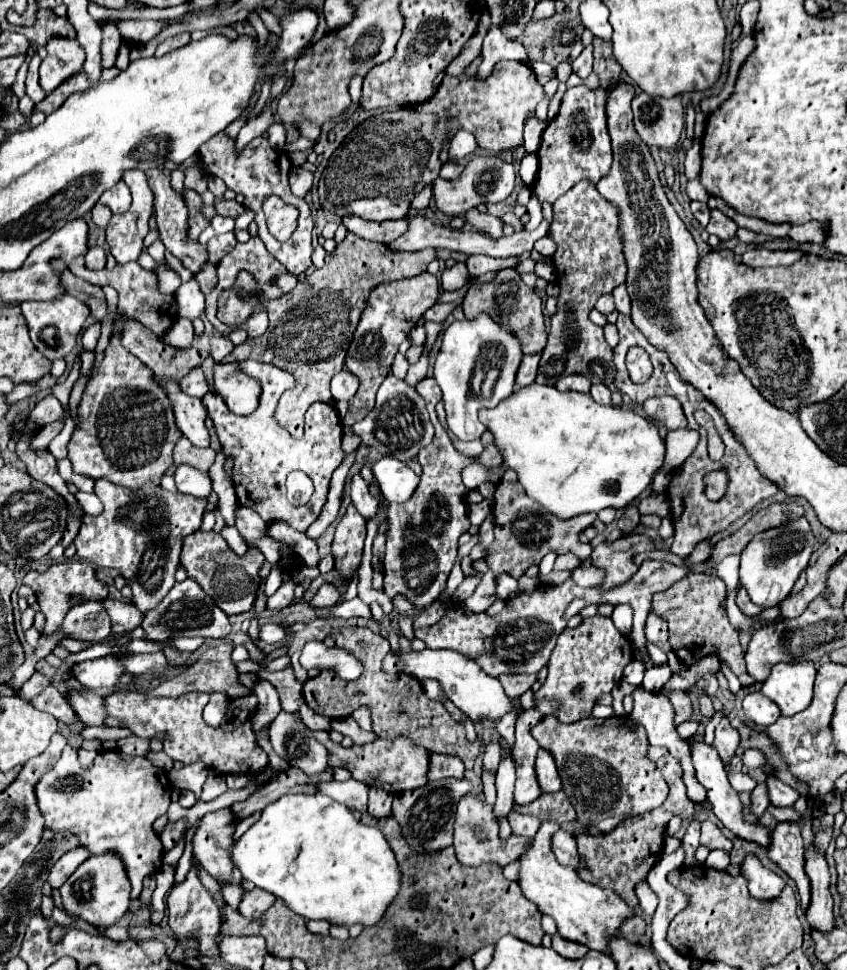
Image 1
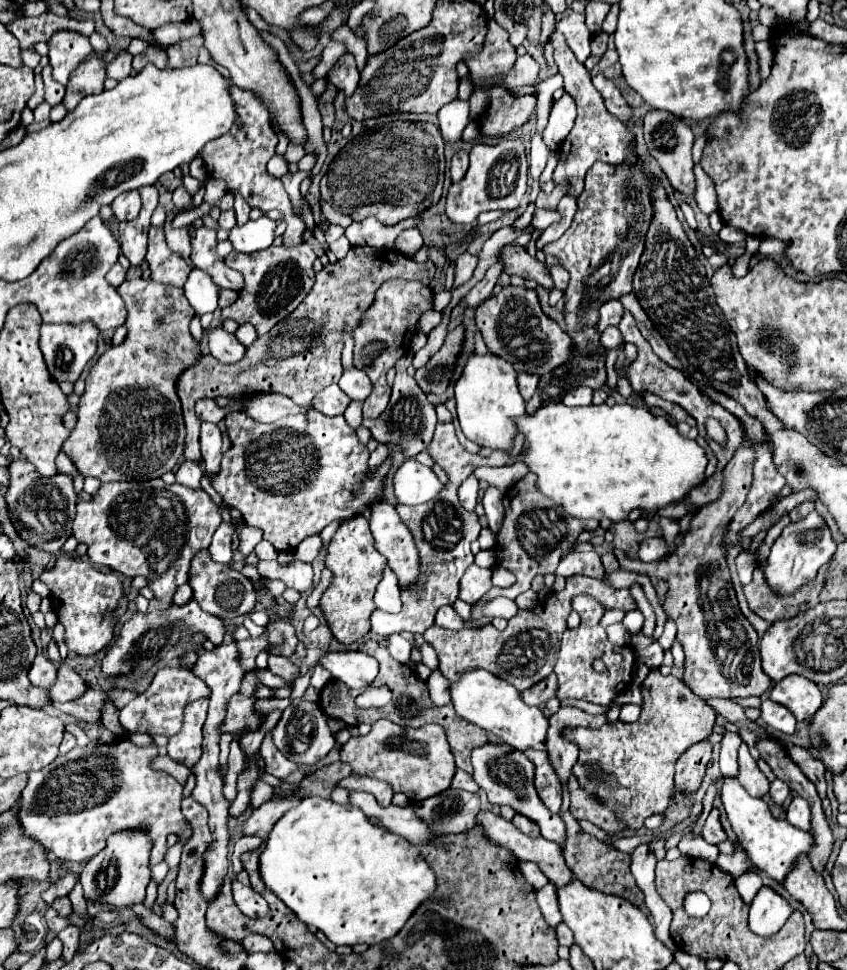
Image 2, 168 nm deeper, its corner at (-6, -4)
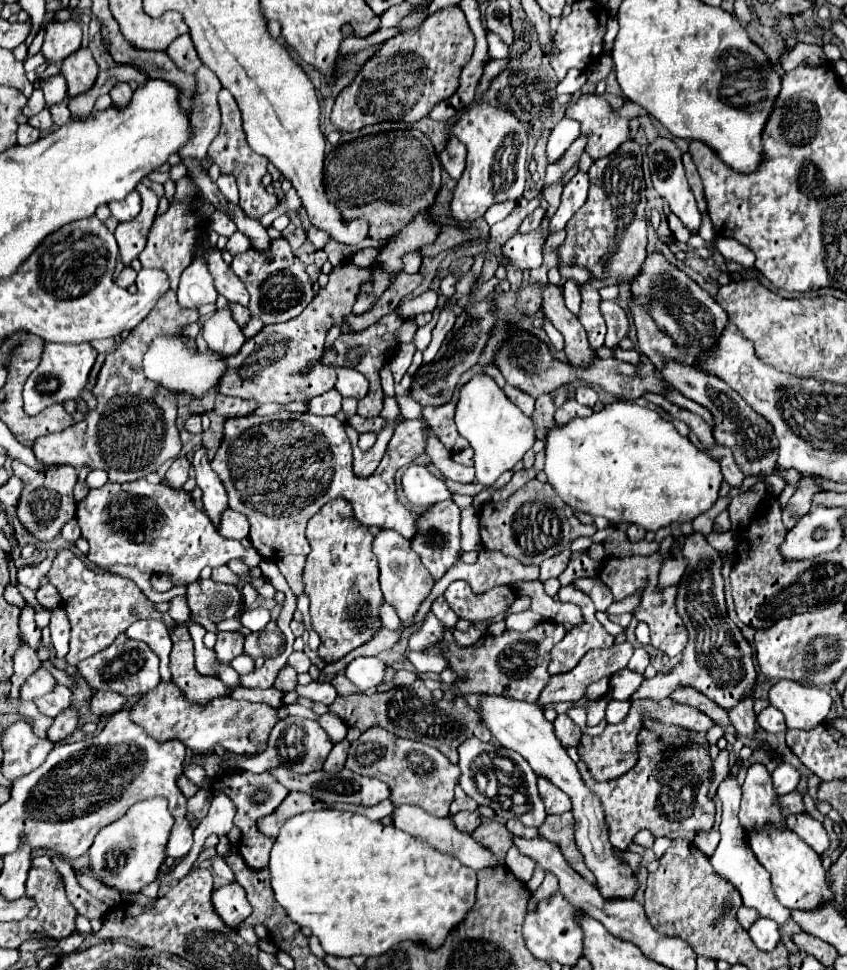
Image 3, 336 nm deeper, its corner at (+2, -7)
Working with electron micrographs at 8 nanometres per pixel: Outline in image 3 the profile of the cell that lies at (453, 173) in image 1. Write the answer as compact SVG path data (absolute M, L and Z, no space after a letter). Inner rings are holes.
M455 136L449 138L445 150L441 152L441 164L453 180L461 178L461 172L465 168L465 152L465 146Z

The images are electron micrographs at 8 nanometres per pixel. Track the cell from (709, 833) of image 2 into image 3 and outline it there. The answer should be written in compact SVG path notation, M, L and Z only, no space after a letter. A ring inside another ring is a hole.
M643 730L639 746L643 748L643 754L639 754L635 770L615 778L615 782L595 782L591 774L587 774L587 766L581 760L577 762L583 784L601 800L609 842L619 850L627 850L635 832L643 828L651 830L655 836L667 836L677 830L709 832L715 816L715 804L707 798L707 788L713 776L709 750L703 746L691 746L683 752L669 752L659 744L651 730Z

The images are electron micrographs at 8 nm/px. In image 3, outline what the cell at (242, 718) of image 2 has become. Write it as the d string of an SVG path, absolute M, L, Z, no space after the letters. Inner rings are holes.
M161 680L157 688L141 696L129 708L129 716L137 726L141 726L151 738L159 742L179 740L193 752L213 750L215 744L221 744L225 750L237 754L263 752L267 734L277 722L277 710L269 704L253 704L229 696L213 698L207 704L189 702L185 692L173 680Z

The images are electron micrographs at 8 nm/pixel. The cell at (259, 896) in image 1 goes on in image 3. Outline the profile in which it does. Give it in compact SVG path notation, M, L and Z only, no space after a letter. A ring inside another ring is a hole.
M231 882L227 886L213 890L211 900L217 914L227 926L237 926L251 914L251 904L245 898L245 890L237 882Z

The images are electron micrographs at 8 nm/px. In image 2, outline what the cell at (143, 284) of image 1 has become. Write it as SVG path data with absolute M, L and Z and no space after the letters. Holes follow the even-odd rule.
M131 267L129 273L127 273L127 279L125 279L123 285L119 287L119 295L121 295L121 297L125 299L125 303L127 303L129 317L127 317L125 327L129 329L129 333L127 333L127 337L125 337L125 341L123 341L121 345L115 345L115 347L107 349L107 351L99 357L99 361L95 363L95 367L91 369L91 373L89 373L89 377L87 377L87 381L85 381L85 383L87 383L85 393L81 395L81 401L79 401L77 427L75 427L75 429L71 431L71 435L65 439L61 451L71 457L73 465L77 467L77 471L79 471L81 475L85 475L85 477L87 477L87 475L99 477L101 481L127 481L127 479L139 479L139 481L143 481L143 479L161 477L163 473L171 471L171 469L181 461L181 457L183 457L183 449L185 449L185 423L183 423L181 401L179 401L175 383L177 383L179 375L181 375L185 369L189 369L189 367L193 367L193 365L197 363L197 359L201 357L201 345L199 345L199 341L197 341L197 339L191 335L191 331L189 331L189 323L191 323L191 319L195 317L195 311L193 311L193 307L187 303L187 299L185 299L185 295L183 295L183 289L179 289L179 287L167 287L167 285L155 283L155 281L151 281L151 279L145 281L145 279L141 279L141 269L139 269L139 267Z

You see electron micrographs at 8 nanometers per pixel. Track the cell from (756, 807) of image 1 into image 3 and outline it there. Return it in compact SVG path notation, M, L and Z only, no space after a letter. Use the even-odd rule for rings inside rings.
M787 762L779 764L771 776L773 776L773 788L775 788L775 792L779 796L793 792L795 786L799 784L799 778L801 778L799 772L791 764L787 764Z

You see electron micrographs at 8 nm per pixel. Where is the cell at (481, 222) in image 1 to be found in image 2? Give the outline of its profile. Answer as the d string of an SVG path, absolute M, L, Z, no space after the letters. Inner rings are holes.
M507 245L507 247L503 247L503 253L499 259L505 263L505 273L519 275L523 279L533 279L541 287L545 287L549 291L553 289L553 279L551 279L547 267L539 259L531 257L523 247Z

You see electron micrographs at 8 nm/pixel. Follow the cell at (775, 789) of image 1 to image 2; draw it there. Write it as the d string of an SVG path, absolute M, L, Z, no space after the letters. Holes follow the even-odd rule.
M795 795L791 805L787 807L787 821L797 827L797 829L803 829L807 833L811 833L811 809L809 809L809 803Z

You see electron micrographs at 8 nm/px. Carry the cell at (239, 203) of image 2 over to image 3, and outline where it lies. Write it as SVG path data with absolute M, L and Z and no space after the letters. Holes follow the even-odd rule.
M221 176L221 178L217 180L217 186L219 186L221 194L223 194L223 196L225 196L229 202L233 202L233 204L239 204L237 184L235 184L235 180L233 180L231 176Z

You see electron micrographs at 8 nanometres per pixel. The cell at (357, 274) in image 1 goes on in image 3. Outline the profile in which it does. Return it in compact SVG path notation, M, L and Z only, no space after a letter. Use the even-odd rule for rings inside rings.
M343 262L339 266L333 266L329 272L329 282L325 288L321 288L315 298L309 302L309 306L295 316L289 322L283 324L271 324L263 326L261 332L257 332L253 338L245 340L243 348L235 354L225 358L227 370L219 380L217 392L223 396L237 396L243 400L255 400L259 406L267 402L277 404L291 404L297 400L311 400L335 386L335 370L331 366L325 366L319 358L323 356L323 340L329 328L333 326L349 326L353 330L363 330L371 324L375 324L385 314L391 314L401 302L403 296L411 294L421 282L423 274L407 274L399 272L393 276L387 290L379 296L375 306L367 310L365 314L353 314L351 308L357 300L357 294L361 290L361 284L367 282L373 276L373 266L361 268L353 262Z

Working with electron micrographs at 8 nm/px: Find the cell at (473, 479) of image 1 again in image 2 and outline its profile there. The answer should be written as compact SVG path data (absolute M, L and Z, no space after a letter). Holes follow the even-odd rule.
M516 461L512 465L503 467L479 467L479 469L475 469L475 477L479 481L487 481L489 485L499 487L502 492L507 492L529 472L530 469L526 464Z

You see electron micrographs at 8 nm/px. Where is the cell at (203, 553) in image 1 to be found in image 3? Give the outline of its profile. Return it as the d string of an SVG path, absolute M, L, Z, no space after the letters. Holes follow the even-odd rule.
M195 580L187 586L187 600L193 616L205 616L213 622L221 622L227 618L235 618L241 612L241 590L233 584L219 584L215 580Z

